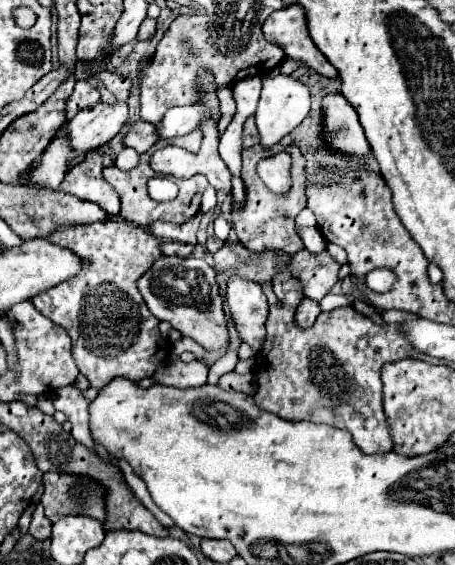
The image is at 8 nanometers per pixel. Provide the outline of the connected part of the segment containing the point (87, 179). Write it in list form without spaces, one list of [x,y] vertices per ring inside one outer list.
[[[101,149],[89,151],[83,159],[83,163],[71,167],[71,171],[65,175],[61,189],[73,197],[93,201],[105,207],[105,211],[111,217],[117,217],[119,213],[119,195],[115,189],[103,179],[103,153]]]

